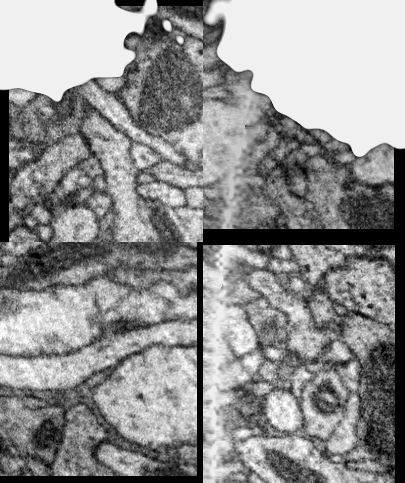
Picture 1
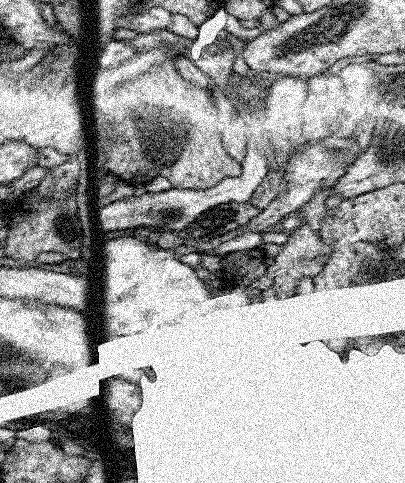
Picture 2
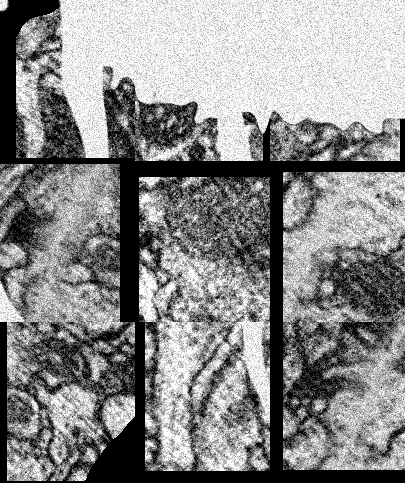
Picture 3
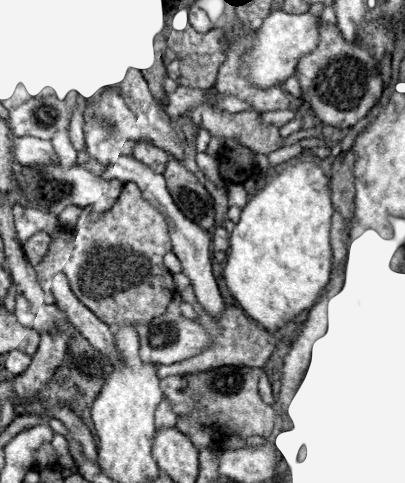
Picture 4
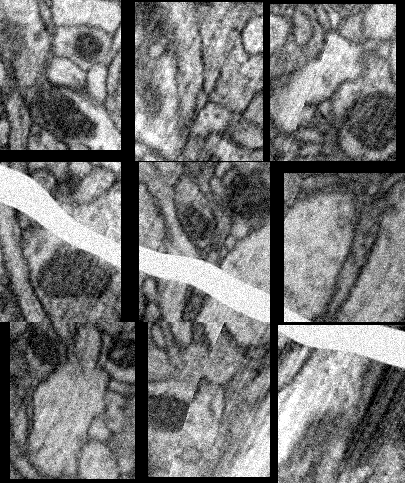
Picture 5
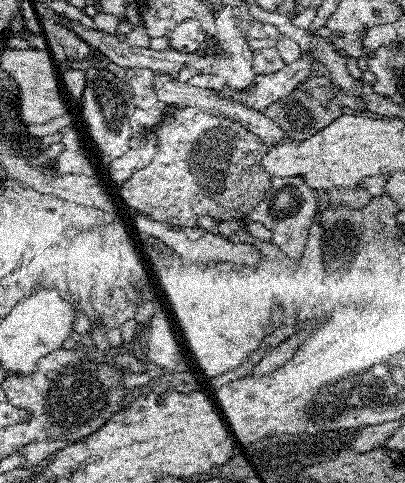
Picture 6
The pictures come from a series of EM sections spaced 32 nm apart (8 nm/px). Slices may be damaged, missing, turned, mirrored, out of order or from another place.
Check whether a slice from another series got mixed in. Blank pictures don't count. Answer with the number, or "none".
3

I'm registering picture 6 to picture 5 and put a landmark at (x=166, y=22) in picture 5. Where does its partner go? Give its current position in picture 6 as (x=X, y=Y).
(x=29, y=155)

